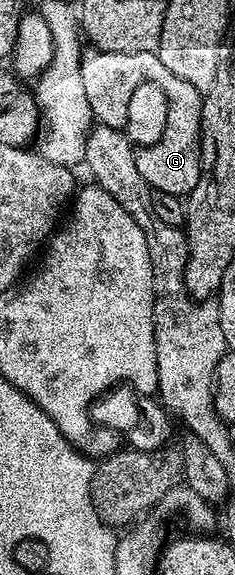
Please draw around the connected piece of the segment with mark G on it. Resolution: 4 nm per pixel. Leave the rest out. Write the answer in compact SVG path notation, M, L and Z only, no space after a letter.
M88 49L80 56L80 72L92 119L106 127L127 128L130 97L134 89L138 89L138 85L153 83L162 89L162 93L166 93L168 102L166 129L157 143L136 151L136 164L138 173L142 173L142 177L153 191L188 196L200 180L200 126L204 105L202 92L194 89L190 81L174 77L174 73L170 73L170 69L162 65L156 51L110 53Z

